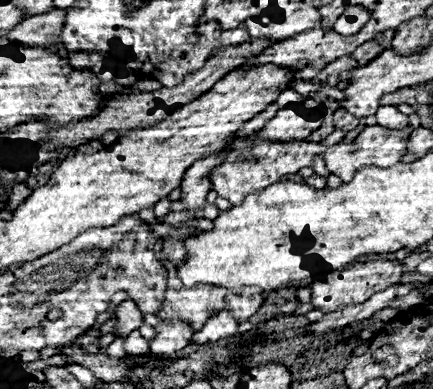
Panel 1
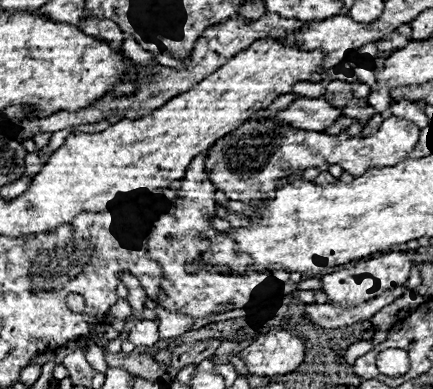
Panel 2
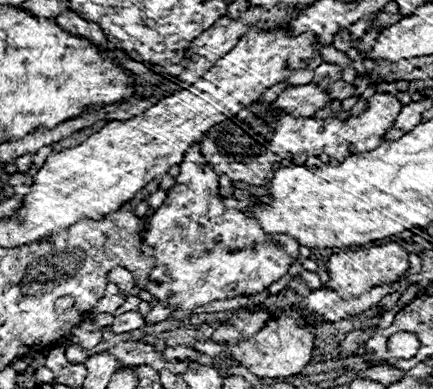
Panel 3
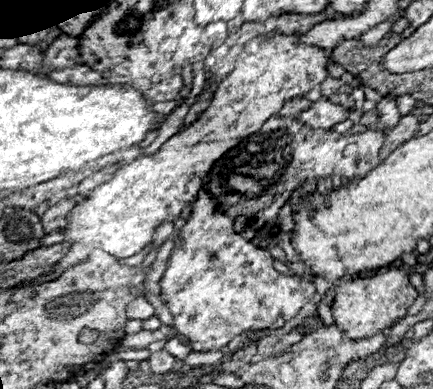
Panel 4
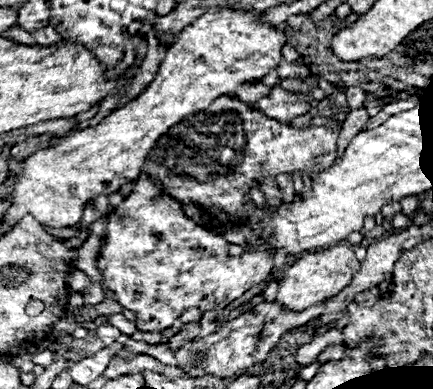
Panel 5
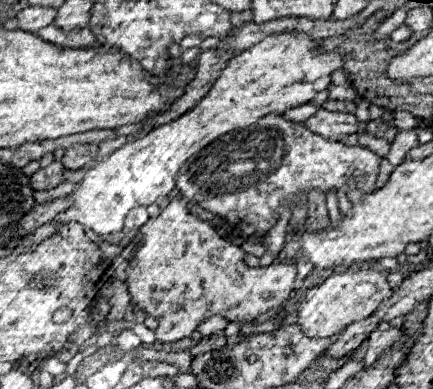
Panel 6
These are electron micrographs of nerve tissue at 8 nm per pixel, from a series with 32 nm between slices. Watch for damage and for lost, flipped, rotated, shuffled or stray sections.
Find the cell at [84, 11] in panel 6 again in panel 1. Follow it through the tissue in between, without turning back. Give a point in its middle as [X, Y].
[41, 31]

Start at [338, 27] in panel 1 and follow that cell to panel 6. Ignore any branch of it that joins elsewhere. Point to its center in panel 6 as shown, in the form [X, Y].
[351, 4]

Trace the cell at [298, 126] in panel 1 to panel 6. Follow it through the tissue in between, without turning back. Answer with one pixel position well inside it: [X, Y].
[329, 124]

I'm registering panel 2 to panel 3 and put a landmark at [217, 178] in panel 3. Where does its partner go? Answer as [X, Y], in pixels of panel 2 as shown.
[215, 199]

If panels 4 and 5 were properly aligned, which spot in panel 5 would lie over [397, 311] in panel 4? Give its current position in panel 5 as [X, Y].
[344, 280]

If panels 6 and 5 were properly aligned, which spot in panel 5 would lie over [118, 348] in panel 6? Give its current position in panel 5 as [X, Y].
[98, 338]

